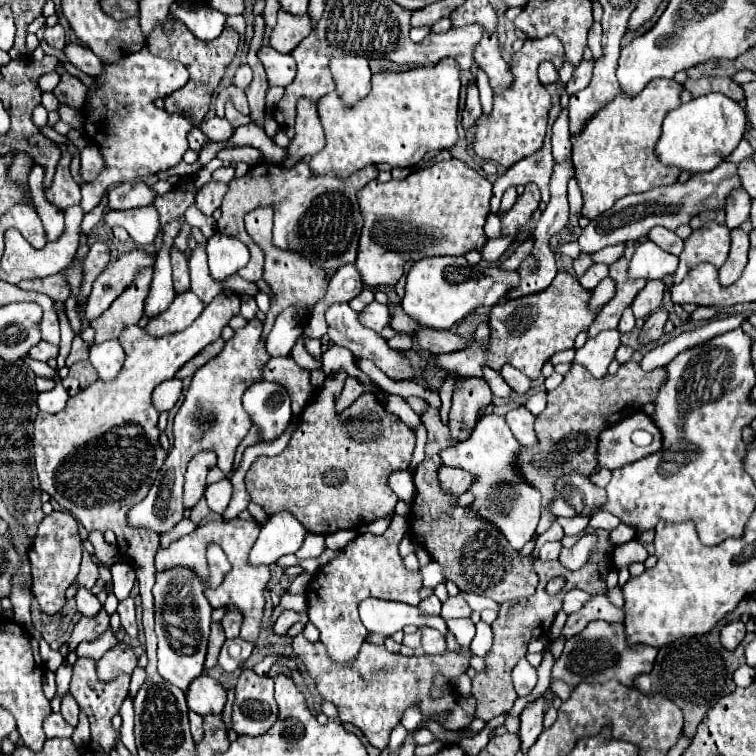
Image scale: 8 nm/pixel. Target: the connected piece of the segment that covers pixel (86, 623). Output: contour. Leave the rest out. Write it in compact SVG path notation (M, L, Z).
M101 611L97 617L89 619L89 617L81 617L81 621L75 625L69 641L67 641L67 647L69 647L69 653L77 649L77 645L81 641L95 641L99 639L109 627L109 615L105 611Z

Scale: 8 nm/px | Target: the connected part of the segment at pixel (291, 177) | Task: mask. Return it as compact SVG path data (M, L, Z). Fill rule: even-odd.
M263 161L253 165L245 177L233 179L229 183L229 191L221 205L223 215L217 221L217 229L231 231L231 235L237 237L241 243L245 243L251 253L249 263L243 269L239 269L239 275L243 279L261 279L263 275L263 261L265 261L263 251L247 235L243 227L243 217L247 211L269 205L275 207L273 243L277 247L295 249L303 253L309 261L319 259L319 267L325 269L327 275L333 275L333 271L337 271L345 263L353 263L363 227L363 217L357 205L357 191L365 187L369 181L377 179L377 175L379 169L375 165L359 169L357 173L353 173L353 177L341 179L333 177L333 173L317 177L315 173L311 173L305 161L299 161L293 169L283 169L281 165Z

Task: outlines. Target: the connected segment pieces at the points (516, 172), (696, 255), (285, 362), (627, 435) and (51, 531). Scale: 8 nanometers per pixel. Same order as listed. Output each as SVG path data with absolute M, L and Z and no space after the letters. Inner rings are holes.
M553 106L549 112L549 121L547 124L547 133L545 135L545 145L541 151L537 151L537 155L533 157L525 157L523 161L515 163L513 167L507 169L505 175L497 177L497 181L493 183L492 197L490 201L490 212L499 211L497 205L501 203L501 197L505 193L507 187L511 185L527 185L527 183L535 183L541 189L541 199L547 204L549 201L549 177L553 171L553 161L551 137L552 126L561 112L561 107Z
M709 221L701 229L693 231L689 239L685 239L685 249L679 255L679 269L674 273L674 284L680 283L681 279L699 263L711 263L717 269L727 261L729 253L729 229L727 225L719 225L715 221Z
M275 357L267 363L263 371L265 381L279 381L287 387L291 395L293 415L301 413L307 401L313 397L313 387L309 383L309 371L301 369L291 357Z
M635 413L633 417L627 417L623 421L619 421L617 425L605 429L605 433L601 433L601 441L597 447L597 463L599 463L599 467L613 471L621 465L633 463L637 459L643 459L645 455L659 451L659 447L661 447L661 433L655 427L655 423L649 419L649 415ZM639 429L649 431L653 435L651 445L637 447L631 441L633 431L639 431Z
M53 511L39 523L35 543L29 551L29 561L33 577L31 591L35 593L37 603L49 615L59 613L61 607L65 605L65 591L69 585L75 583L81 565L81 539L77 533L77 521L71 513Z

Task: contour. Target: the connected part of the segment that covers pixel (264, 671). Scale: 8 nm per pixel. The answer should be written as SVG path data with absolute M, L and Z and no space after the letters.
M273 654L265 657L263 661L254 666L253 670L259 676L267 676L271 667L275 664L280 655Z

